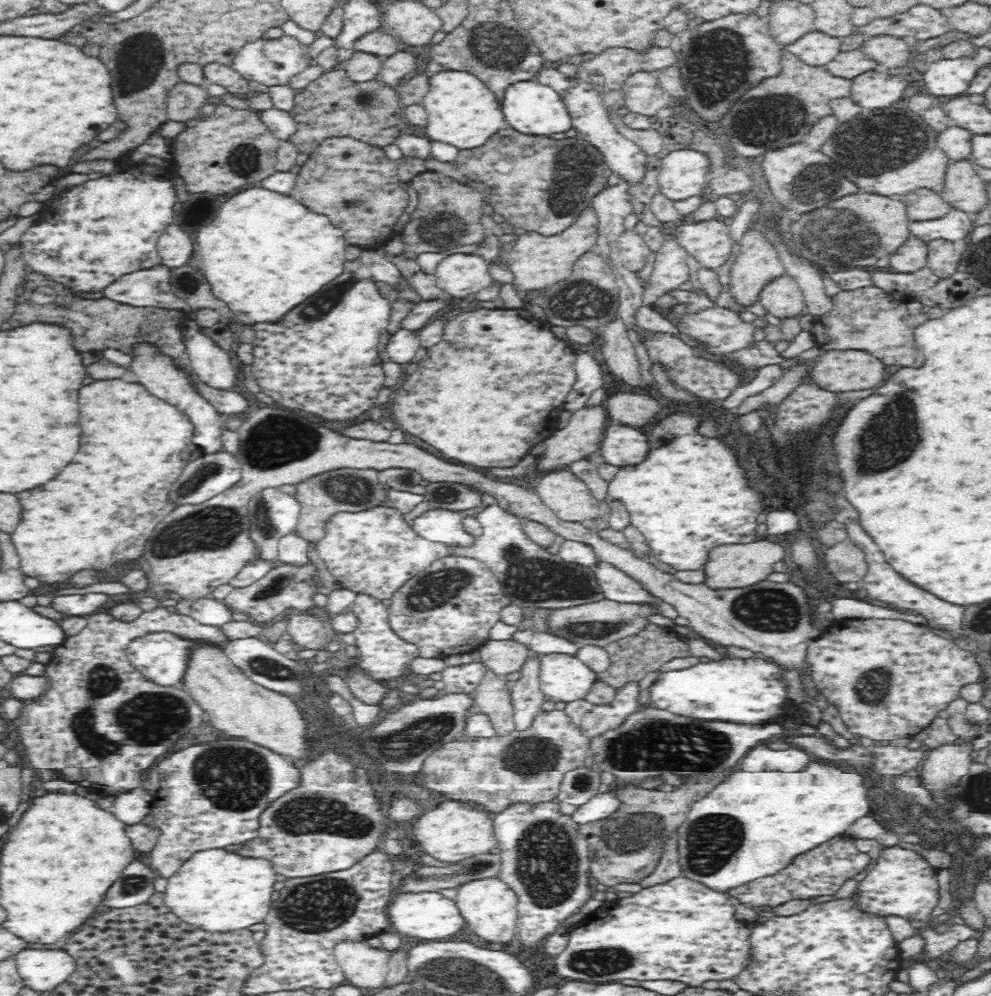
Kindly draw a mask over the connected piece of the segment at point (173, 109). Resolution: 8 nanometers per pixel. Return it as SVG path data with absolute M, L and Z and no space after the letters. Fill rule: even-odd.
M178 81L168 93L168 118L176 122L199 117L200 108L206 104L209 94L206 85Z

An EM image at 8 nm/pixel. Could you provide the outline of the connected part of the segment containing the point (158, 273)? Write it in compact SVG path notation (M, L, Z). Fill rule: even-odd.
M162 264L149 269L136 270L121 276L114 284L104 288L104 297L130 307L156 307L188 311L188 305L176 296L171 287L171 268Z

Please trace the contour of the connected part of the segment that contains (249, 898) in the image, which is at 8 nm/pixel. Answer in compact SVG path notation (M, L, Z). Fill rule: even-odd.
M208 848L195 852L176 874L168 879L165 904L171 912L189 924L209 931L230 932L246 930L261 923L269 914L276 895L276 869L264 857L248 858L223 848Z

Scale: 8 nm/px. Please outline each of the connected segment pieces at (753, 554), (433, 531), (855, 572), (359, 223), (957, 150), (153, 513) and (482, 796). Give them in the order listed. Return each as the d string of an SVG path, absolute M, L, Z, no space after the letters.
M760 538L756 542L747 544L724 544L711 550L706 566L703 571L706 573L706 584L710 588L742 588L766 580L770 574L770 562L782 560L784 545L780 538Z
M430 509L415 518L411 527L421 538L448 547L470 548L477 540L474 535L465 532L462 514L447 510Z
M845 541L832 549L823 552L824 562L828 572L833 573L840 583L859 582L867 573L869 564L867 563L865 552L851 541Z
M348 138L326 139L309 156L296 175L294 194L300 204L304 204L310 212L328 216L336 228L344 234L346 244L356 246L381 247L392 238L392 226L403 214L408 195L401 184L398 172L399 161L388 159L382 149L366 145Z
M956 125L938 134L936 146L940 147L952 161L970 160L973 153L973 134Z
M125 379L98 380L98 382L92 382L92 384L80 388L80 428L82 428L80 452L76 454L74 462L68 464L68 468L64 468L64 472L56 480L52 480L52 484L44 484L44 488L36 488L36 492L22 492L18 496L24 512L22 512L22 520L20 520L18 528L10 535L10 541L13 550L16 551L17 560L20 560L22 574L38 580L42 586L43 584L58 586L58 584L68 584L68 582L73 584L73 576L82 571L88 571L88 574L92 575L92 579L96 579L96 582L118 580L132 570L136 560L142 558L145 543L151 537L154 528L179 505L170 500L170 488L172 488L172 482L182 472L184 448L192 446L191 442L188 442L188 438L192 434L193 426L190 426L188 419L180 416L180 412L176 412L176 408L168 406L164 400L146 392L146 388L136 384L136 381L128 382Z
M541 711L524 734L466 739L460 736L442 745L423 764L426 788L457 801L477 804L490 813L500 812L509 801L552 801L565 772L584 764L591 740L570 723L564 711Z

